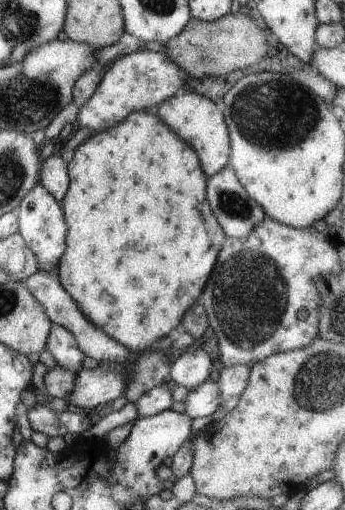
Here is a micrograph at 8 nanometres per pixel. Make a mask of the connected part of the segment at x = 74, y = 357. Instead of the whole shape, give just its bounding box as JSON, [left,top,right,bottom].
[46,324,84,374]

